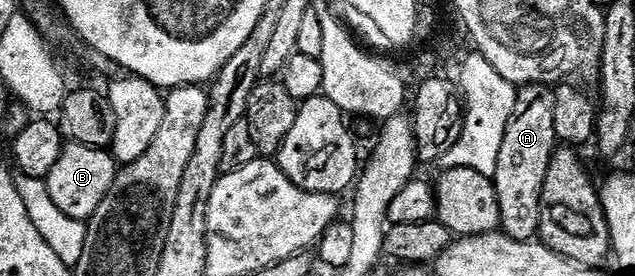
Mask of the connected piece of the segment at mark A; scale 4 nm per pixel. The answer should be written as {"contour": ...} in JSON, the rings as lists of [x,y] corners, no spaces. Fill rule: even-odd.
{"contour":[[[542,82],[520,86],[505,125],[492,175],[502,230],[525,240],[530,240],[538,232],[542,181],[556,147],[552,88]]]}

